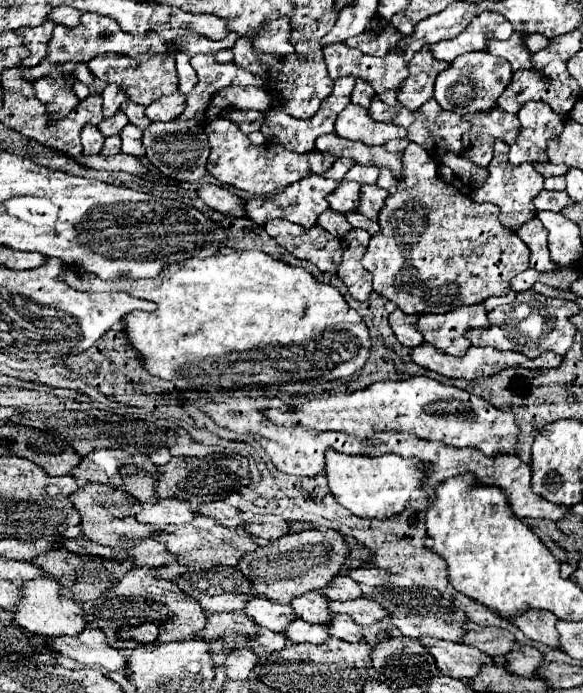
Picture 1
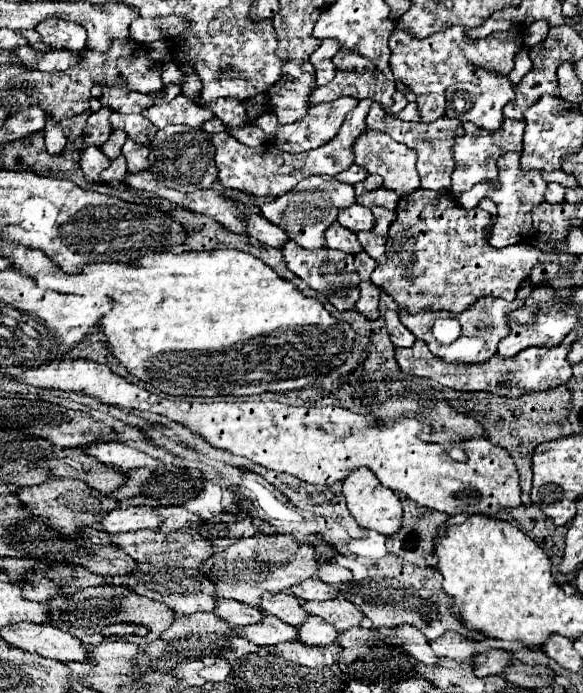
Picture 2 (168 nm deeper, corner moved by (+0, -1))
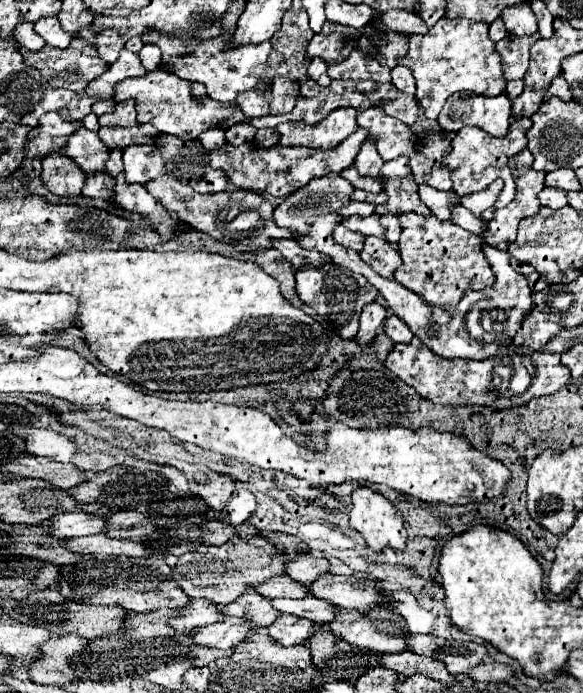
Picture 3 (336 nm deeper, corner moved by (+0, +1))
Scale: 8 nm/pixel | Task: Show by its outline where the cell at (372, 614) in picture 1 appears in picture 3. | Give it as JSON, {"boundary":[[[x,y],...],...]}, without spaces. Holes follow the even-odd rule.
{"boundary":[[[305,596],[301,600],[271,600],[271,606],[277,608],[277,612],[293,614],[297,618],[307,618],[315,624],[327,624],[335,618],[337,608],[325,600],[317,600],[313,596]]]}

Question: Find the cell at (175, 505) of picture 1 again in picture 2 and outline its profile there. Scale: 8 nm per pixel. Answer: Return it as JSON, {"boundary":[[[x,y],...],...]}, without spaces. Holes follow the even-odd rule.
{"boundary":[[[131,506],[131,508],[117,508],[109,512],[101,526],[103,530],[115,534],[115,532],[133,532],[133,530],[143,530],[143,528],[157,528],[163,522],[163,518],[155,512],[155,508],[141,508],[141,506]]]}

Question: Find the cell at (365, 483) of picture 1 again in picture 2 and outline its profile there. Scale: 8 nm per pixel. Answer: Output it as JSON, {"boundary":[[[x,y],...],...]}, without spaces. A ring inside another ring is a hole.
{"boundary":[[[357,468],[357,472],[351,472],[343,480],[343,496],[345,496],[351,516],[357,520],[361,528],[371,528],[385,536],[393,536],[399,530],[401,516],[403,516],[401,500],[393,490],[381,486],[369,468]]]}

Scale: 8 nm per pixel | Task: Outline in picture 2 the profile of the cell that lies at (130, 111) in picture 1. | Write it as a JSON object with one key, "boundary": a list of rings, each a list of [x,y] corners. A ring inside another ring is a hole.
{"boundary":[[[113,112],[111,114],[111,126],[123,128],[131,140],[135,140],[139,144],[145,144],[145,146],[151,142],[151,138],[157,132],[157,128],[153,124],[149,124],[149,120],[145,120],[145,116],[141,116],[141,114]]]}

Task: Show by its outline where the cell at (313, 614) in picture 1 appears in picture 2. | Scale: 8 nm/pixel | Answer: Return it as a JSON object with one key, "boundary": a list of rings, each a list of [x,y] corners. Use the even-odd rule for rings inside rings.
{"boundary":[[[289,592],[263,594],[259,608],[293,626],[297,626],[297,624],[301,624],[301,620],[309,618],[309,614],[301,608],[301,600],[297,600],[297,596],[289,596]]]}

